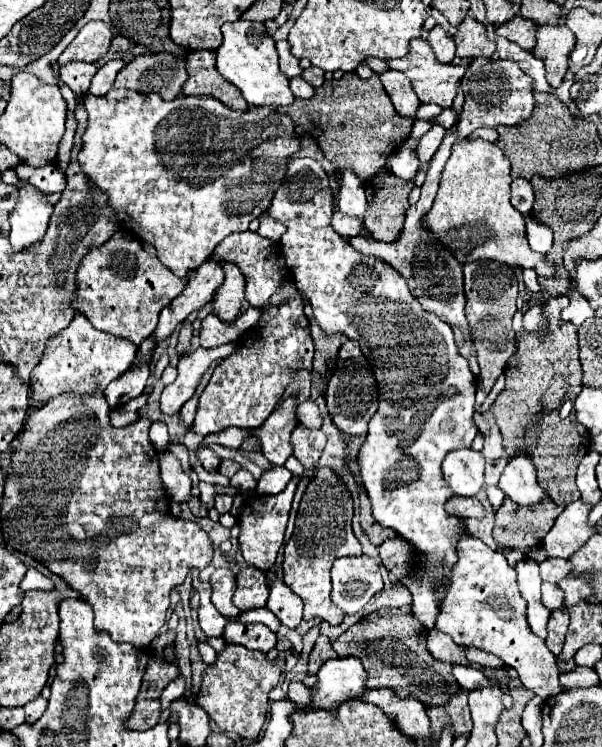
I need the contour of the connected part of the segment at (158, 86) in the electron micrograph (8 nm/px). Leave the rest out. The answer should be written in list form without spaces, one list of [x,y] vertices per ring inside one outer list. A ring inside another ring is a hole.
[[[158,52],[136,56],[118,72],[114,86],[144,94],[160,92],[160,96],[164,96],[166,100],[174,100],[178,94],[182,94],[186,80],[186,58],[170,52]]]

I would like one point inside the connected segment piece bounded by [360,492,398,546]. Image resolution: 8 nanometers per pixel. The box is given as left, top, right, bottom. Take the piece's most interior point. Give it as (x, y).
(376, 533)

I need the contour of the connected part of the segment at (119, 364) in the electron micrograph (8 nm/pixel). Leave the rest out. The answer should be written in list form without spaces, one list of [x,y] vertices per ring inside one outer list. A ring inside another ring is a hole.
[[[74,316],[72,324],[58,332],[54,338],[48,340],[44,356],[40,364],[30,374],[30,390],[32,402],[30,406],[38,408],[40,404],[60,396],[60,394],[74,394],[86,396],[100,392],[104,394],[106,386],[122,376],[130,364],[134,362],[138,346],[126,338],[112,336],[108,332],[98,332],[84,316]]]

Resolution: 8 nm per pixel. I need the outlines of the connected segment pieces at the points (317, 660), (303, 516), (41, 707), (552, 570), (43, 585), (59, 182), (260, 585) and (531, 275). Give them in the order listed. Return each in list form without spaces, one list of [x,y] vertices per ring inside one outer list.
[[[320,636],[316,640],[316,646],[310,654],[310,660],[308,660],[308,674],[318,674],[320,666],[326,662],[326,660],[332,660],[332,658],[338,658],[338,654],[332,650],[332,644],[326,636]]]
[[[316,468],[302,496],[296,516],[296,528],[286,544],[284,556],[284,580],[292,588],[292,592],[302,598],[304,620],[320,618],[334,626],[344,620],[344,612],[330,600],[330,568],[336,558],[362,554],[362,546],[352,532],[352,516],[354,502],[350,490],[326,490],[326,474],[322,474],[322,468]]]
[[[38,696],[36,700],[32,700],[32,704],[26,704],[26,706],[24,706],[24,710],[26,710],[26,722],[28,722],[28,724],[38,722],[40,716],[44,714],[44,710],[46,710],[46,704],[48,704],[48,702],[46,702],[42,696]]]
[[[548,558],[540,564],[540,574],[544,582],[552,582],[558,584],[560,580],[574,576],[574,566],[568,560],[560,560],[560,558]]]
[[[30,568],[30,570],[26,572],[26,576],[24,576],[24,580],[20,582],[20,588],[22,588],[24,592],[28,592],[28,590],[52,590],[54,584],[52,584],[52,580],[48,580],[42,572]]]
[[[20,162],[14,170],[18,172],[20,180],[30,182],[32,186],[40,188],[42,192],[62,192],[66,188],[64,172],[60,172],[54,164],[42,166],[42,168],[32,168],[32,166]]]
[[[242,566],[236,576],[236,592],[234,592],[234,606],[240,610],[254,610],[264,608],[269,597],[269,586],[266,582],[266,572],[252,566]]]
[[[524,270],[524,284],[526,284],[526,288],[528,288],[530,292],[534,292],[534,294],[542,292],[542,286],[538,284],[538,276],[536,276],[534,270]]]

